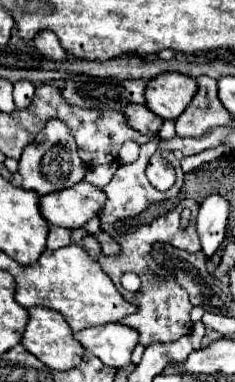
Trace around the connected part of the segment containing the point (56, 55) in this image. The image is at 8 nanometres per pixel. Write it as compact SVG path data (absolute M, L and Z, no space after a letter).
M40 30L40 32L34 36L34 44L36 44L36 48L38 48L44 56L48 56L48 58L54 60L54 62L60 62L62 58L66 58L64 48L60 46L56 34L50 32L50 30Z

